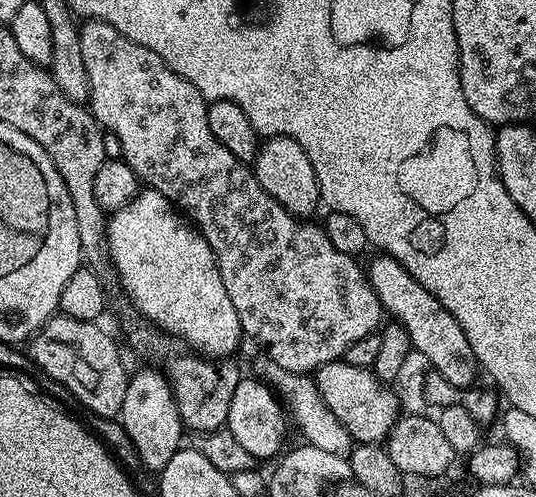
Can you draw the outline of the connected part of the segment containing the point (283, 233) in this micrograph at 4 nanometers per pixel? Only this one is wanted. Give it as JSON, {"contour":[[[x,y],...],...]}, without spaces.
{"contour":[[[88,20],[81,23],[79,29],[82,58],[86,62],[86,78],[90,82],[88,104],[92,117],[100,123],[100,127],[111,139],[113,136],[120,143],[119,155],[130,166],[130,170],[134,172],[138,180],[154,191],[161,192],[206,238],[206,242],[218,262],[222,283],[226,285],[226,294],[230,294],[230,302],[234,302],[234,310],[238,310],[241,333],[247,339],[249,336],[254,343],[260,344],[259,351],[274,362],[278,362],[278,366],[282,366],[282,370],[305,374],[315,373],[316,369],[321,368],[324,364],[341,359],[345,350],[353,342],[358,342],[358,338],[373,335],[381,327],[382,309],[380,299],[374,294],[368,281],[368,273],[360,264],[361,261],[355,256],[334,250],[334,246],[330,246],[330,238],[326,238],[324,229],[319,223],[308,224],[312,222],[291,216],[279,202],[270,198],[270,194],[266,194],[266,190],[262,190],[255,171],[238,158],[234,158],[234,154],[230,154],[230,150],[226,150],[226,146],[222,146],[222,142],[218,142],[218,138],[214,138],[213,132],[210,131],[210,118],[208,117],[209,101],[204,99],[204,95],[193,84],[186,82],[186,78],[174,74],[174,70],[170,70],[170,66],[166,66],[166,62],[162,62],[162,58],[158,58],[158,54],[154,54],[154,50],[146,50],[146,46],[138,46],[138,42],[134,42],[130,38],[126,38],[126,34],[114,30],[114,26],[101,20]]]}

